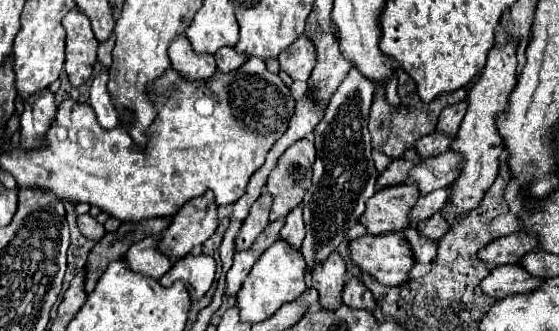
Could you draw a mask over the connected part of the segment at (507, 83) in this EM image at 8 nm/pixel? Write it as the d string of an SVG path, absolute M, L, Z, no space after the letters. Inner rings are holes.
M508 38L508 42L504 46L494 46L490 50L490 54L488 54L488 62L486 62L480 78L476 80L476 84L468 92L468 100L452 104L452 106L444 108L442 114L440 114L438 130L444 132L444 134L450 134L450 136L456 136L454 142L452 142L454 146L450 146L450 148L460 152L466 158L466 164L462 168L460 178L452 182L452 190L454 192L452 192L450 204L446 204L442 208L442 216L446 216L446 220L454 220L458 214L468 212L474 206L478 206L478 202L482 200L486 190L496 180L498 166L500 166L498 158L504 152L502 138L500 138L498 130L496 130L496 114L506 110L508 96L510 96L510 92L516 86L516 66L518 66L516 48L518 48L518 44L514 40L510 40L510 38Z

